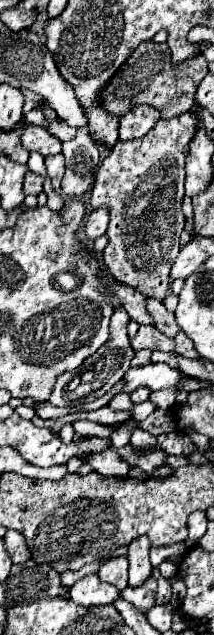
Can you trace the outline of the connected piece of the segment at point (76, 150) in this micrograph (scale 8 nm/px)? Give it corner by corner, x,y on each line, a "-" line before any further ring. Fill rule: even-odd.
79,128
77,136
63,142
65,156
65,176
61,192
69,198
81,198
95,182
95,170
99,168
99,150
89,136
87,128

